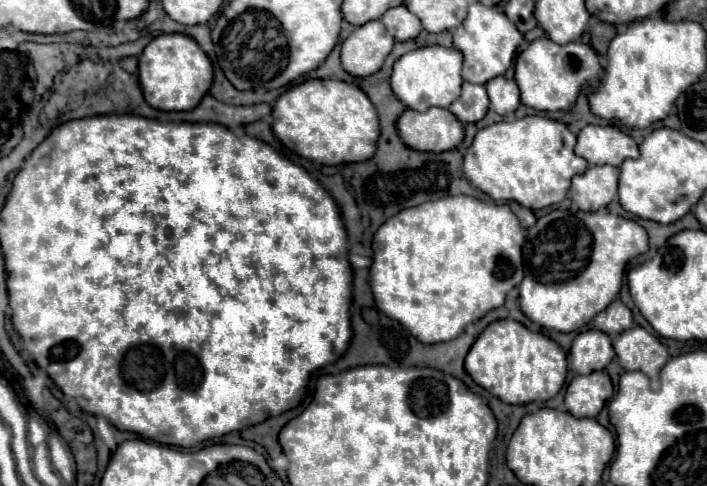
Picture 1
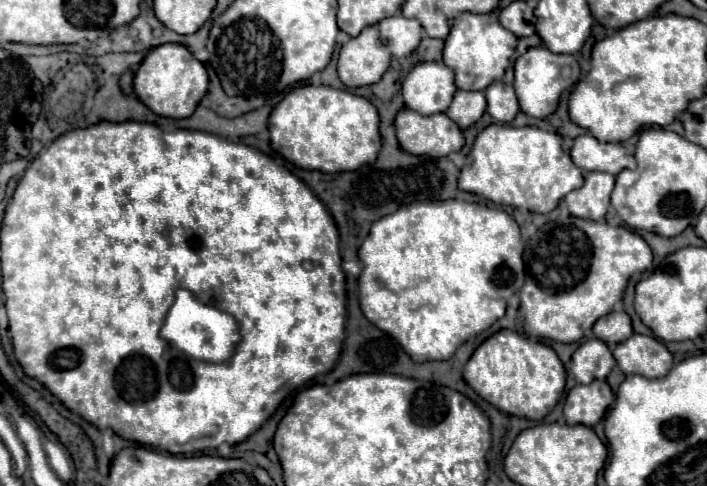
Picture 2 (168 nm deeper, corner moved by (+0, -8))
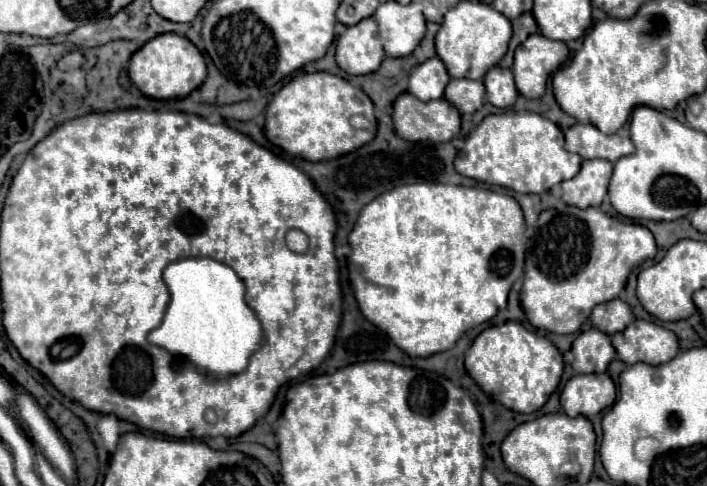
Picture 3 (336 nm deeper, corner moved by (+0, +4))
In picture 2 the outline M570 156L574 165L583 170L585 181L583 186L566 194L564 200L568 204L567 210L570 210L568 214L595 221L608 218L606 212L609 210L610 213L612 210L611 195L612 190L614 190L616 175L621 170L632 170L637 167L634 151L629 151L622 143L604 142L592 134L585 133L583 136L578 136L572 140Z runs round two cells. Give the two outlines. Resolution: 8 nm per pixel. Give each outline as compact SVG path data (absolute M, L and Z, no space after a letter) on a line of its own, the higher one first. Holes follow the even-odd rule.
M589 133L572 140L570 156L574 165L583 172L607 172L616 177L621 170L637 167L634 151L629 151L619 142L598 140Z
M584 172L584 185L566 194L566 204L572 216L586 220L603 220L608 218L606 212L612 210L611 195L615 186L615 176L607 172Z

